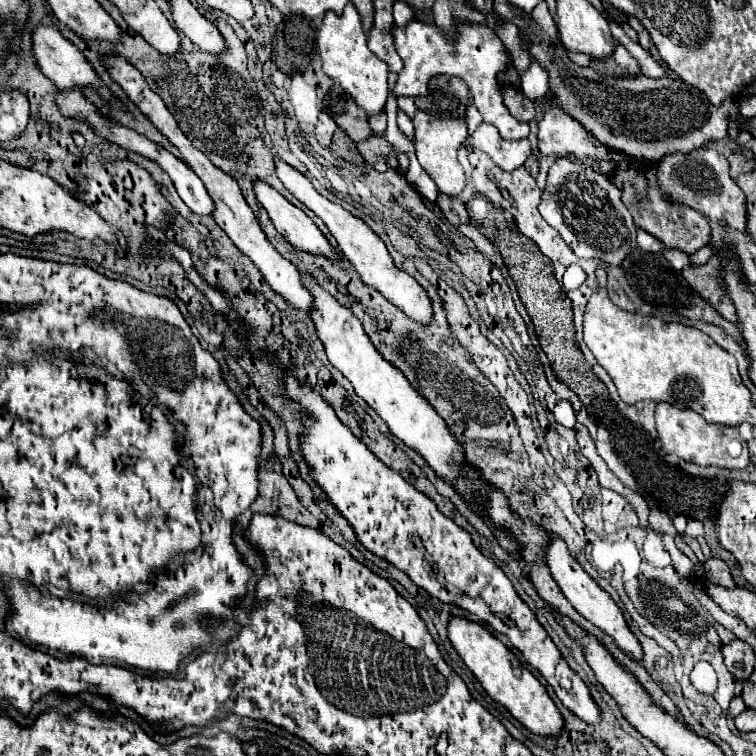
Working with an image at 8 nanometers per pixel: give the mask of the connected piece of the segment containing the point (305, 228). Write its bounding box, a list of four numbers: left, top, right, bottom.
[254,180,342,262]

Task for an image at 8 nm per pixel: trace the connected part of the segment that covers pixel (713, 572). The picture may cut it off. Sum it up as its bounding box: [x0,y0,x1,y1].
[704,558,736,590]

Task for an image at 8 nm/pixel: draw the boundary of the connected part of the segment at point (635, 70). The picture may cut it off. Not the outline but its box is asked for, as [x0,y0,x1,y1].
[612,46,640,76]

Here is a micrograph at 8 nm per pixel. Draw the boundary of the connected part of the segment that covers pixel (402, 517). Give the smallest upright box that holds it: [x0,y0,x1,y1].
[284,372,602,724]

